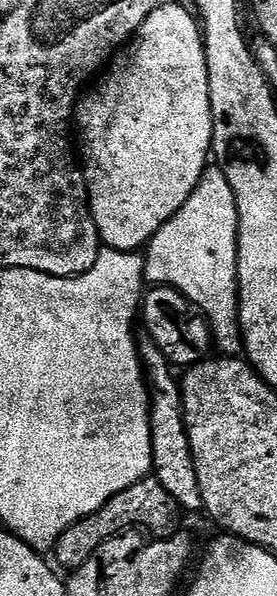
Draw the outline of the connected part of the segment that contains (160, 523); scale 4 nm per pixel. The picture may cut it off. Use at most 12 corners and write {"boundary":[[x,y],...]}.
{"boundary":[[152,476],[71,524],[53,545],[62,571],[134,528],[178,533],[182,511]]}

